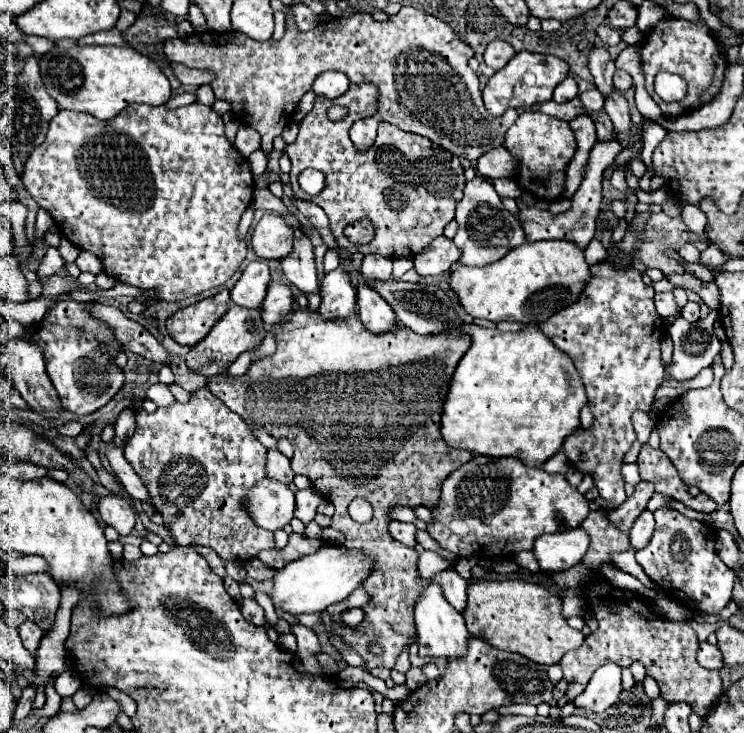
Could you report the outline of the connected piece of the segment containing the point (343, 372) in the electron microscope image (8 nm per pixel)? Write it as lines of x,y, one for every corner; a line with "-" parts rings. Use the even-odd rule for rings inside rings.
298,309
290,321
276,323
268,331
274,335
278,345
274,355
252,361
242,377
230,377
228,371
210,377
208,389
248,425
260,427
278,439
286,437
294,445
292,471
296,475
306,475
314,489
336,507
330,527
344,535
346,549
364,551
374,559
372,569
380,569
380,575
372,575
364,581
364,589
372,597
364,607
364,621
356,629
334,623
334,631
356,647
368,669
392,669
396,657
410,643
410,639
416,637
412,609
426,581
416,573
418,552
388,533
388,525
392,521
390,513
394,507
416,509
418,505
424,505
434,509
440,499
442,481
472,457
470,451
454,449
444,443
440,433
442,407
458,361
470,347
470,335
418,335
406,327
398,327
392,333
374,335
366,331
358,317
324,321
310,309
-
356,497
366,499
374,507
372,521
356,523
348,515
348,505
-
370,643
382,645
382,653
374,655
368,651

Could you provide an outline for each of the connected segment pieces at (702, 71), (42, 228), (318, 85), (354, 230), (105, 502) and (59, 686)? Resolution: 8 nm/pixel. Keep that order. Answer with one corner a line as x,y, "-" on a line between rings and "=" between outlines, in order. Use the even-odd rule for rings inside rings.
666,15
664,19
658,21
658,25
654,25
650,31
644,33
640,43
642,43
642,71
646,77
646,91
652,95
652,99
658,103
658,107
666,117
680,117
688,111
700,109
720,93
726,75
726,57
718,41
714,39
712,31
704,23
704,19
694,23
694,21
686,21
680,17
674,19
672,15
-
660,71
676,73
688,83
688,95
684,97
684,101
666,103
654,93
654,75
=
40,209
38,211
38,217
36,217
36,237
44,237
44,233
50,229
50,227
54,227
56,223
54,223
54,219
50,217
50,213
48,211
44,211
44,209
=
326,71
314,81
312,91
316,95
328,97
328,99
336,99
336,97
344,95
348,91
348,87
350,87
350,81
348,81
348,77
344,77
344,73
340,73
340,71
=
368,219
354,221
354,223
348,225
348,229
344,229
344,235
346,235
350,241
358,243
358,245
372,241
372,237
374,237
372,233
374,233
374,227
372,227
372,223
370,223
=
108,495
102,497
98,503
98,511
100,517
106,525
114,527
118,531
118,535
130,535
134,529
134,507
120,495
=
70,669
64,671
64,673
60,673
60,675
56,677
56,683
54,683
56,693
58,693
60,697
72,697
72,695
78,691
80,685
82,685
80,675
74,673
74,671
70,671

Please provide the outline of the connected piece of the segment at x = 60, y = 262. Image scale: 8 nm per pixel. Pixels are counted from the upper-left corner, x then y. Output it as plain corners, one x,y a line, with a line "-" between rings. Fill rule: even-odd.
48,247
44,259
42,259
40,267
38,267
38,279
40,279
40,283
44,283
44,277
51,276
58,272
64,264
65,261
62,255
58,253
58,249
56,249
56,247

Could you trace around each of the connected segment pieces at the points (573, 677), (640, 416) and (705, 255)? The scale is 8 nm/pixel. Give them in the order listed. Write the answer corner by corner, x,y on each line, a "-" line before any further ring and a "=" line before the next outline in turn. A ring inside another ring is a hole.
600,581
582,589
582,597
586,597
590,609
594,611
598,619
598,629
586,637
580,649
566,653
560,659
564,679
568,681
568,689
566,689
568,701
574,701
584,691
592,673
600,665
614,661
620,667
628,667
634,661
640,661
646,667
646,675
656,679
656,683
660,685
662,697
668,703
686,701
700,717
708,715
710,707
718,701
724,687
718,671
704,669
696,661
698,639
688,623
666,621
660,613
656,611
652,613
652,609
644,603
642,595
612,587
606,581
=
635,411
632,415
632,423
637,434
637,438
640,439
641,444
646,444
651,431
656,425
657,416
652,412
=
710,245
708,249
704,249
702,251
702,255
700,255
700,265
702,267
708,267
708,269
712,269
712,267
720,267
724,261
726,261
728,257
724,255
724,253
720,253
720,249
716,249
716,245

